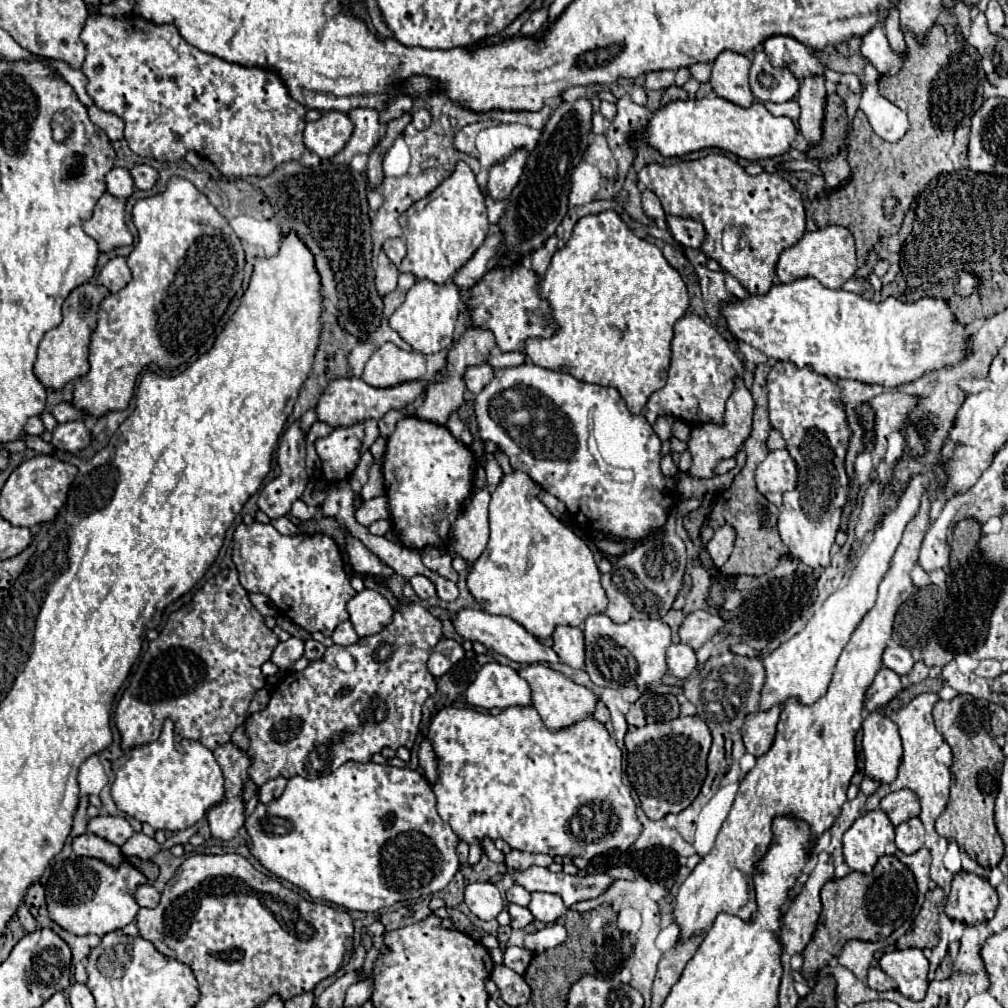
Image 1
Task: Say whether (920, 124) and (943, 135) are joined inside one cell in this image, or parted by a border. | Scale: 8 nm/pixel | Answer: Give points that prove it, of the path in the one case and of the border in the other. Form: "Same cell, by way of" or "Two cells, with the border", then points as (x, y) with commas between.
Same cell, by way of (926, 144)

